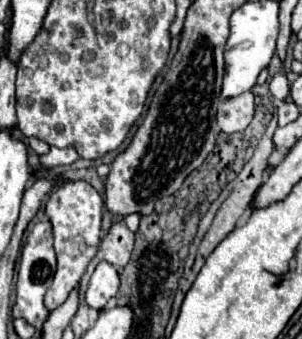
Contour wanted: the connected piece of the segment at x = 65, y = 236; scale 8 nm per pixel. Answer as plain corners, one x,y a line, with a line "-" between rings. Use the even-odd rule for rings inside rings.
69,180
61,186
53,188
49,202
45,206
45,214
53,224
55,234
55,252
57,252
57,272
53,276
53,284
45,294
45,306
49,310
63,304
69,292
79,284
83,272
99,250
101,240
101,218
103,218
103,198
101,194
85,180

